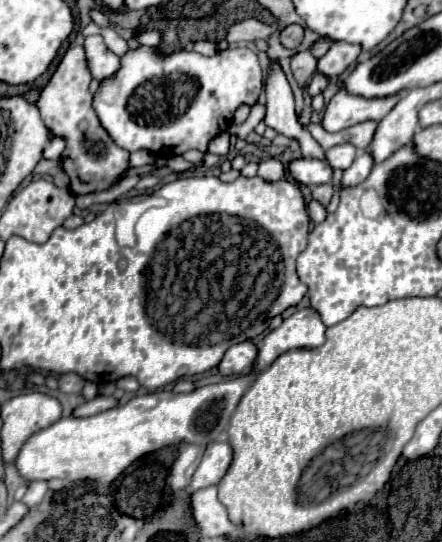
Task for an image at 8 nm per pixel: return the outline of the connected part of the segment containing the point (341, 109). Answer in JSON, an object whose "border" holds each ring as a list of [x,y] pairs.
{"border":[[[338,90],[338,94],[330,100],[326,108],[322,126],[328,132],[340,132],[358,122],[380,122],[380,118],[384,118],[384,114],[388,114],[388,110],[392,110],[398,100],[400,94],[394,94],[392,98],[360,98],[348,94],[348,90]]]}

